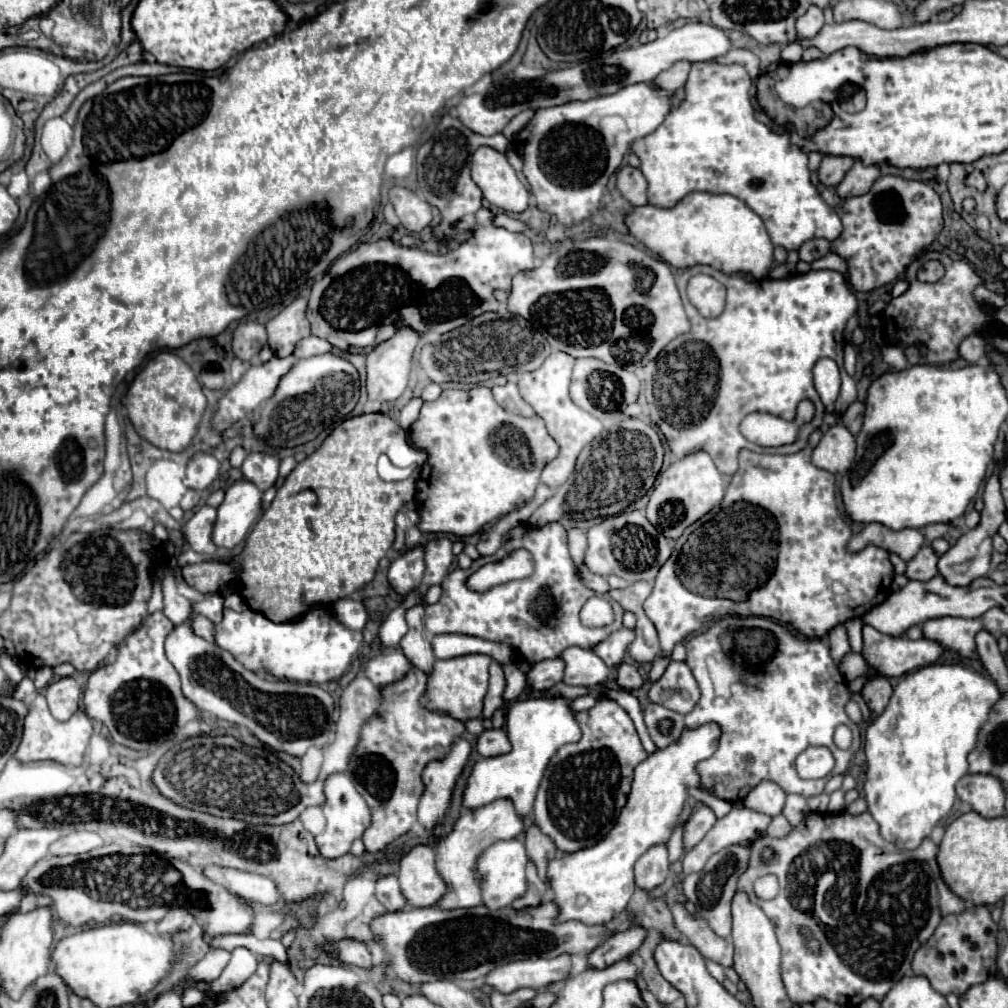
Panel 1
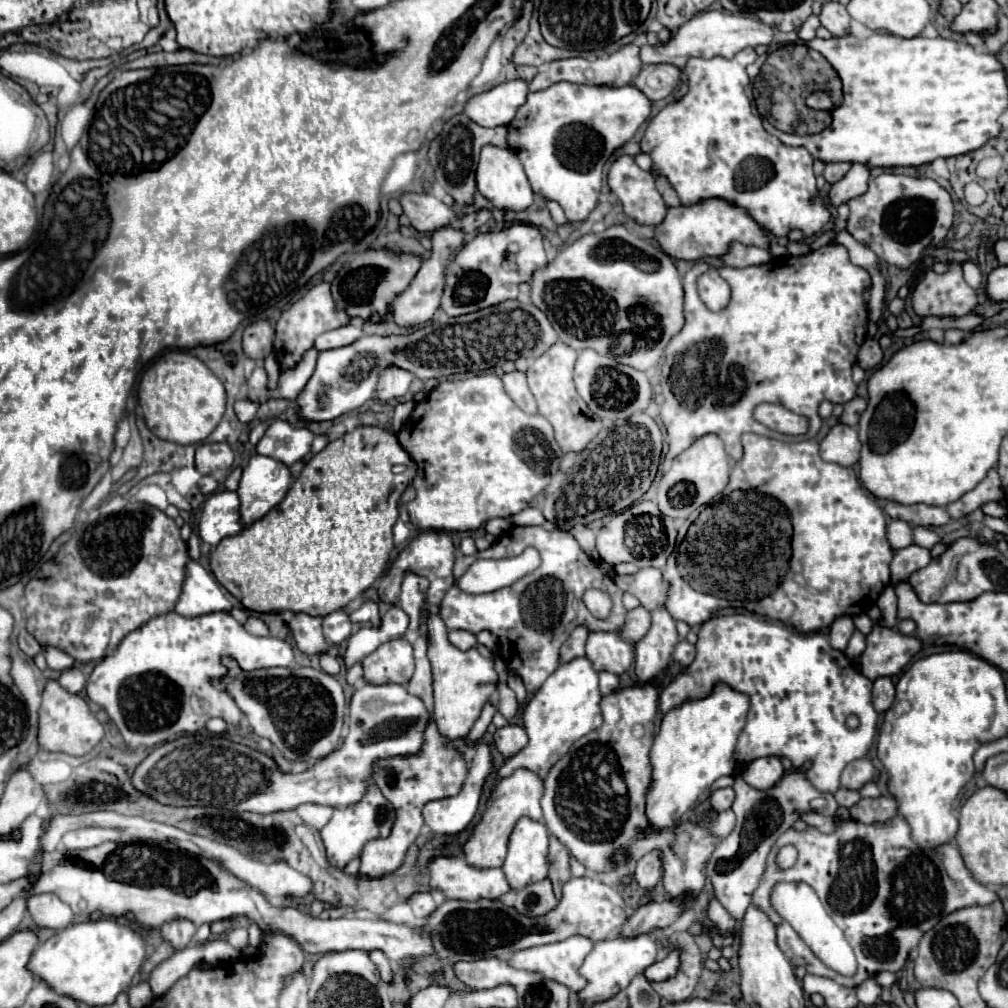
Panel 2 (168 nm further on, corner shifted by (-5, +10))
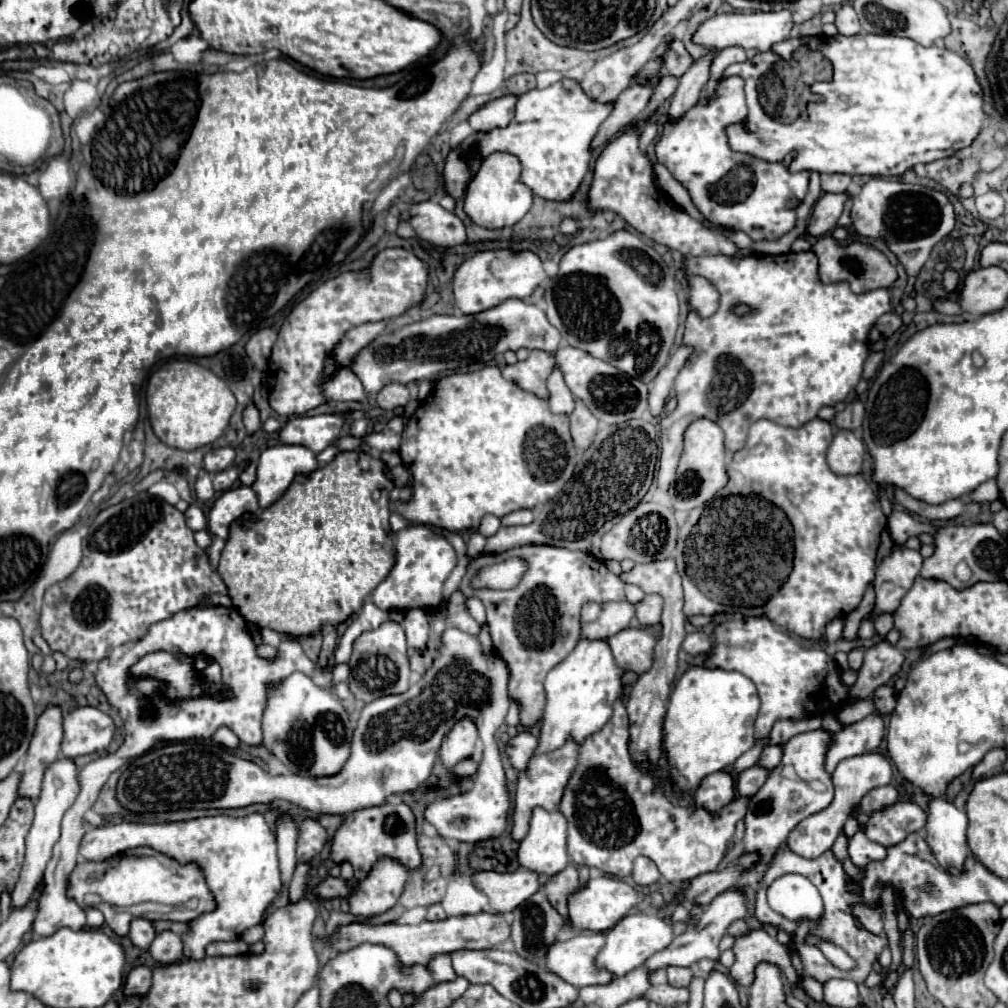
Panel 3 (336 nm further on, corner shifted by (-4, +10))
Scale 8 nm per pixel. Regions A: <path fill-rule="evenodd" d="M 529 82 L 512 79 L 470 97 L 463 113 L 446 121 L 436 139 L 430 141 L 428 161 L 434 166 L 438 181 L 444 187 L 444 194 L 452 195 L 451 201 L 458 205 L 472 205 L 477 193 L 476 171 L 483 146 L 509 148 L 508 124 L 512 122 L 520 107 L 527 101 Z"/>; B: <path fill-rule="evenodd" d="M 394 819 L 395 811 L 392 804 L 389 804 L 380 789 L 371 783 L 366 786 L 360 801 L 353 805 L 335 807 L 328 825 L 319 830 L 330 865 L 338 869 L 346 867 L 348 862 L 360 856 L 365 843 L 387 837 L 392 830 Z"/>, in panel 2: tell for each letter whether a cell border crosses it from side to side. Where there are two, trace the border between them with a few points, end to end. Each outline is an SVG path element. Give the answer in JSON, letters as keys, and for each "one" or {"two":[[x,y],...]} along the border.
{"A":{"two":[[463,113],[483,126],[490,127],[500,124],[506,126]]},"B":"one"}

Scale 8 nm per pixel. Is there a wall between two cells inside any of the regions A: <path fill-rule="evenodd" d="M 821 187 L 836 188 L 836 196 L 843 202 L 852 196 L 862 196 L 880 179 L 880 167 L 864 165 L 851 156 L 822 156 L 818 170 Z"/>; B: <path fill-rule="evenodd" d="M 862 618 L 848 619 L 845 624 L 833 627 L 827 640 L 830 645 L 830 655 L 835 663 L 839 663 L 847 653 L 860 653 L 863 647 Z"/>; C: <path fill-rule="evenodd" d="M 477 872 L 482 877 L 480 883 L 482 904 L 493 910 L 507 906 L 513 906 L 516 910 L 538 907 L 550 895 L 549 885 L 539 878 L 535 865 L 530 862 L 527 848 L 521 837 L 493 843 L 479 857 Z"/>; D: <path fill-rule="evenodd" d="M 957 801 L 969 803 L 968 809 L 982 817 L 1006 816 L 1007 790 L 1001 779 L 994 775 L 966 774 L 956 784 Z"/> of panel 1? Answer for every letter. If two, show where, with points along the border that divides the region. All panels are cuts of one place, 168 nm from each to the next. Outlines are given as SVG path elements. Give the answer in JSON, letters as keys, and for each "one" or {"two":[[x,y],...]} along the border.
{"A":{"two":[[854,160],[845,174],[836,187]]},"B":{"two":[[844,624],[847,638],[851,651]]},"C":{"two":[[530,862],[525,867],[526,890],[512,905]]},"D":"one"}

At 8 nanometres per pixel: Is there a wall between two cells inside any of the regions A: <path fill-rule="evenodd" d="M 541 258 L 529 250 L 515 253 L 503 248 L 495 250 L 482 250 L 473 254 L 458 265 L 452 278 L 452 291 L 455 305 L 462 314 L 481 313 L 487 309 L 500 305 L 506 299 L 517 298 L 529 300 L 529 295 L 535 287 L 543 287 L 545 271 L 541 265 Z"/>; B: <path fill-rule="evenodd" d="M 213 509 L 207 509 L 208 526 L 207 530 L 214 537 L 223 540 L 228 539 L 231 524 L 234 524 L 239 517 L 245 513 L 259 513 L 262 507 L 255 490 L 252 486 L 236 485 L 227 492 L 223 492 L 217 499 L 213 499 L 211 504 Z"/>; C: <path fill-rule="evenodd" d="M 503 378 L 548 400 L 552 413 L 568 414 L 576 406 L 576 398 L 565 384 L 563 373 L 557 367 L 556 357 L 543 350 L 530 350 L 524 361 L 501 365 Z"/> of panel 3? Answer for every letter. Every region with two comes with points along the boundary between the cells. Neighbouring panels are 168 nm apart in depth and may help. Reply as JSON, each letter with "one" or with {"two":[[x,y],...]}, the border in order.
{"A":"one","B":"one","C":{"two":[[557,367],[546,378],[546,389],[549,394],[548,400]]}}

